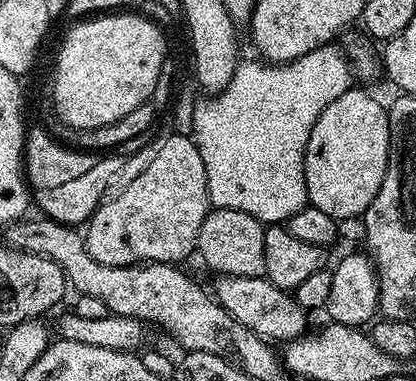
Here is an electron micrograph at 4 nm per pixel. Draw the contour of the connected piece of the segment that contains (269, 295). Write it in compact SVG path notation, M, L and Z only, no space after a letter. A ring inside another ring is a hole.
M220 276L219 281L213 288L213 296L237 323L241 323L249 331L257 334L262 341L268 343L286 343L296 341L308 332L307 317L308 310L302 309L294 296L288 290L277 287L272 281L262 277L224 277Z

